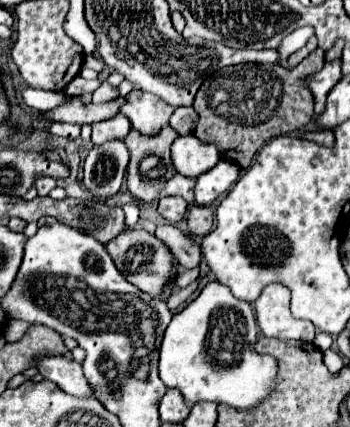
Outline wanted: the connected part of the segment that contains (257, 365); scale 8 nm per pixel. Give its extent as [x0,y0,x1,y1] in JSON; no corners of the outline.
[160,281,278,411]

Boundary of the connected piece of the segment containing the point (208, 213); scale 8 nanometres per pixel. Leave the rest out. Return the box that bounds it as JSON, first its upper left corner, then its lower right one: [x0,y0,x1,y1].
[188,205,214,235]

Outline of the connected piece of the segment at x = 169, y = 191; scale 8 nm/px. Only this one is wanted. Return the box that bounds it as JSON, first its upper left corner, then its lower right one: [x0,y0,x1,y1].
[162,173,196,205]

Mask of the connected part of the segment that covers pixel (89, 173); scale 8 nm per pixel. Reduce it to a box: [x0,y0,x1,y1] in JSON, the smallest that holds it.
[82,141,128,199]

